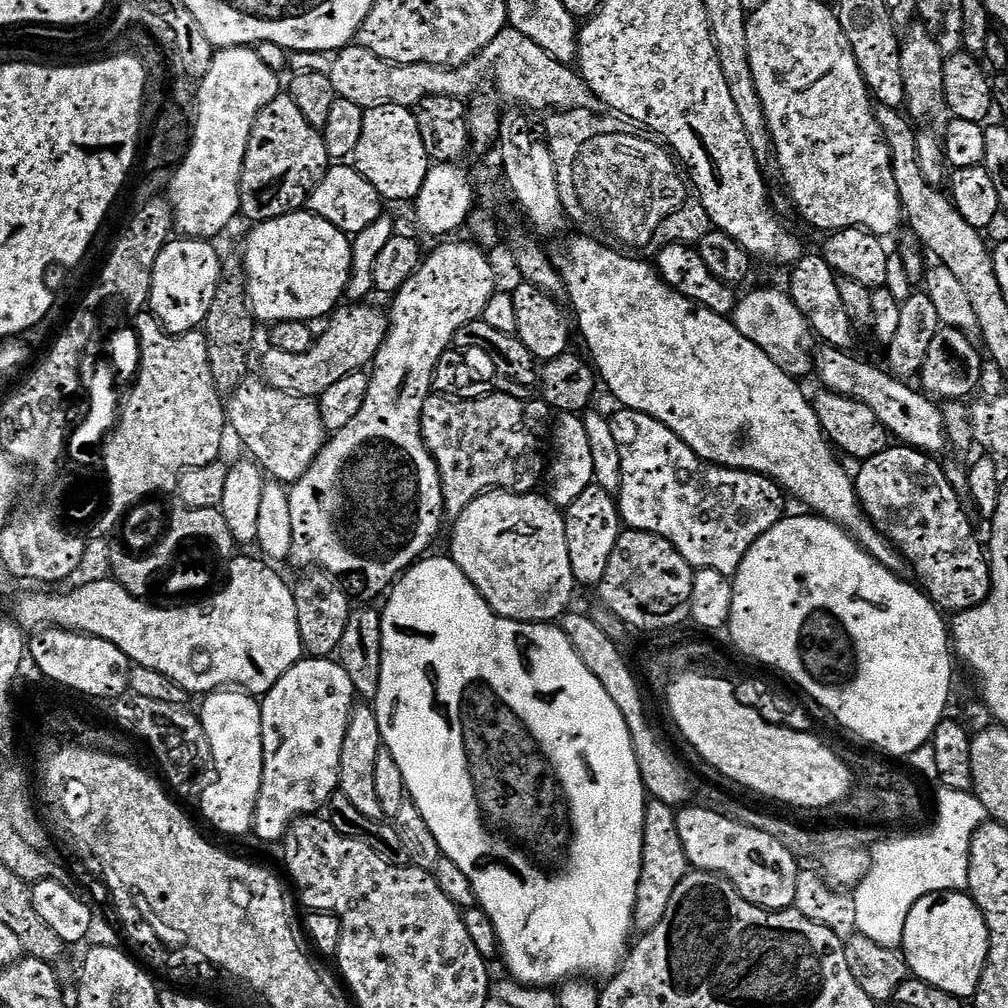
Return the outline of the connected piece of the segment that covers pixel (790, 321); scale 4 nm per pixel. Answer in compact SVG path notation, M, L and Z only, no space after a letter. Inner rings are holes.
M756 288L739 297L736 308L730 317L732 325L758 350L765 352L770 359L779 366L786 375L793 378L801 378L807 372L811 373L814 368L814 333L808 326L808 320L798 310L796 303L792 301L787 291L779 292L776 288Z

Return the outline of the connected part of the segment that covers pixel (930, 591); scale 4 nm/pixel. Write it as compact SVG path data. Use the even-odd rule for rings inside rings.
M890 446L863 461L855 473L856 498L869 522L904 557L917 576L925 596L944 614L977 608L992 586L989 557L972 537L972 524L964 513L962 497L948 480L948 473L919 448Z

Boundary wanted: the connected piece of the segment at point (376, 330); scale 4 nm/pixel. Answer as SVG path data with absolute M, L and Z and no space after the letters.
M344 302L327 317L324 333L317 335L306 354L286 354L269 347L260 360L262 379L270 386L295 396L320 397L338 378L367 369L375 361L388 336L389 317L372 302Z

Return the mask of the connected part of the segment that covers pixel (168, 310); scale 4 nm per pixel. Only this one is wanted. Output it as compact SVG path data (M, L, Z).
M172 238L154 262L148 308L173 336L197 331L210 310L210 302L214 302L220 285L222 256L212 244L215 243L208 238Z

